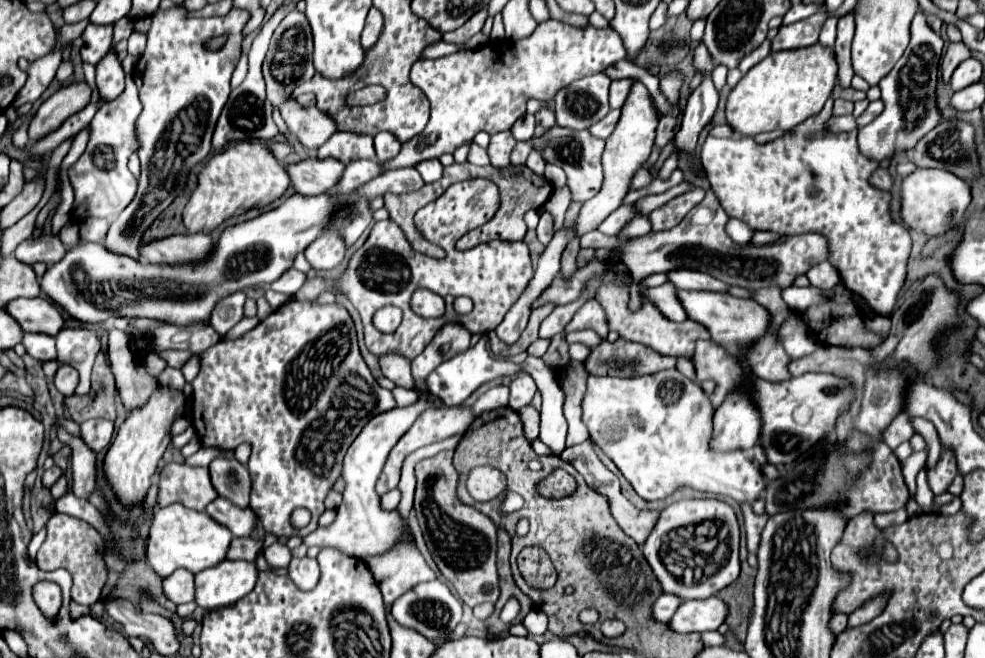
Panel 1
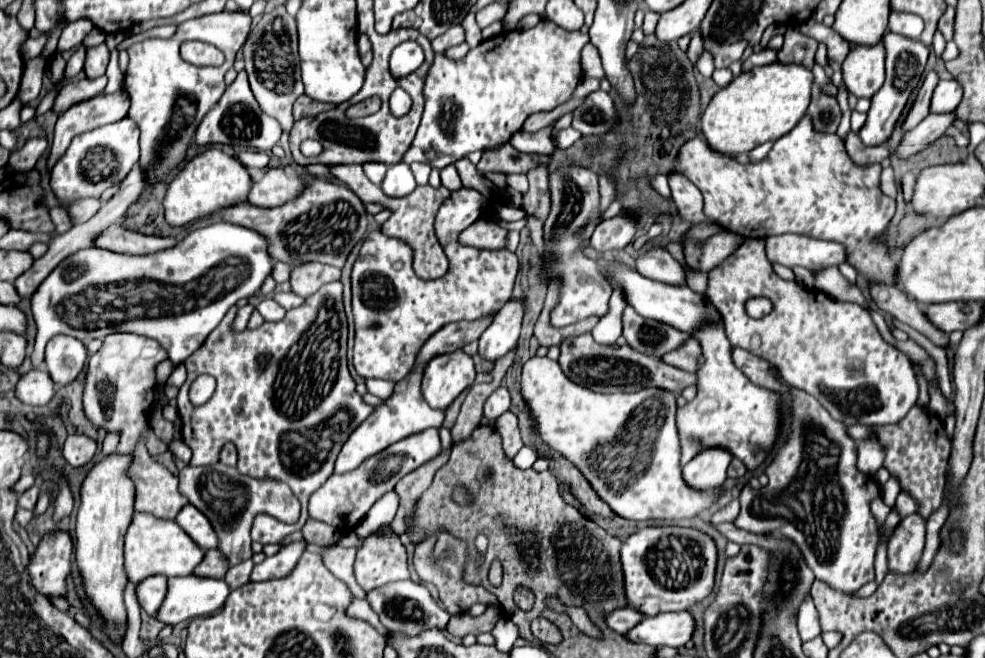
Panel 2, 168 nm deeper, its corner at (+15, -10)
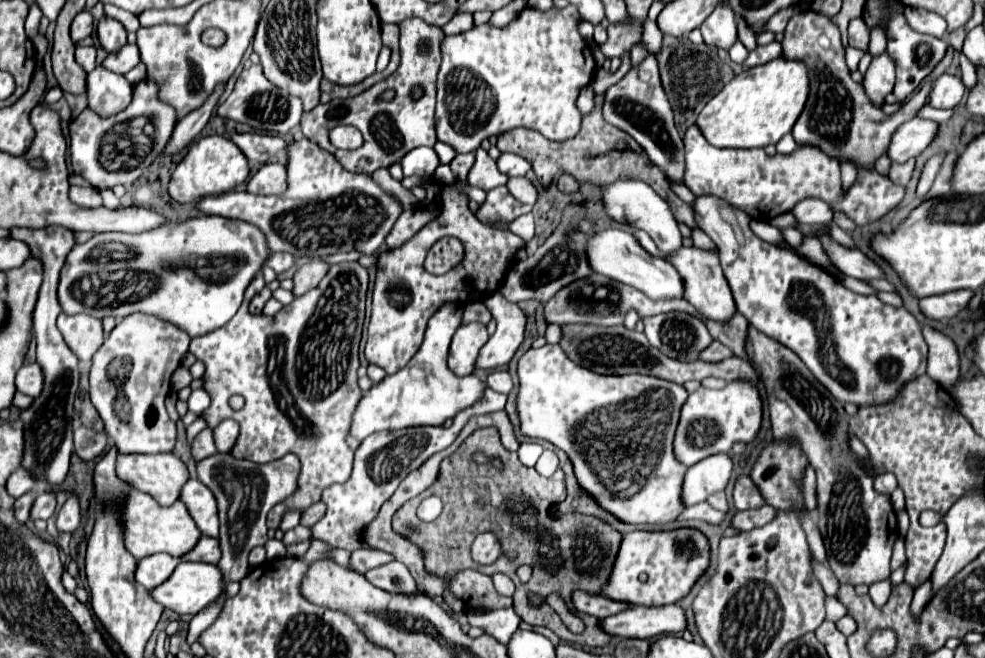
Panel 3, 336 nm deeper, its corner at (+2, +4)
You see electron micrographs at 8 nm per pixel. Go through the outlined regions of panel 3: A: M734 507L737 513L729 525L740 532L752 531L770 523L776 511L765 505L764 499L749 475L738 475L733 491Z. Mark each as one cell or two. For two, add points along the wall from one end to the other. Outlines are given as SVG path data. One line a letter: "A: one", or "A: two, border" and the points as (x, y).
A: two, border (764, 504), (750, 509), (737, 511)

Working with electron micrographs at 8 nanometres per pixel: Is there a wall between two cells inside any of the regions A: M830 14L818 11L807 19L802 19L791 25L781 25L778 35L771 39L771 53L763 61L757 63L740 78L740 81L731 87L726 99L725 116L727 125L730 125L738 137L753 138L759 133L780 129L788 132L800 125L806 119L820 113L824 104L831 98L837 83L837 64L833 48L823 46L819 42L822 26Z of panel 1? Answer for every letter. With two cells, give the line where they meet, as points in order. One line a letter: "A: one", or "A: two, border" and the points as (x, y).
A: two, border (818, 42), (800, 48), (771, 52)

